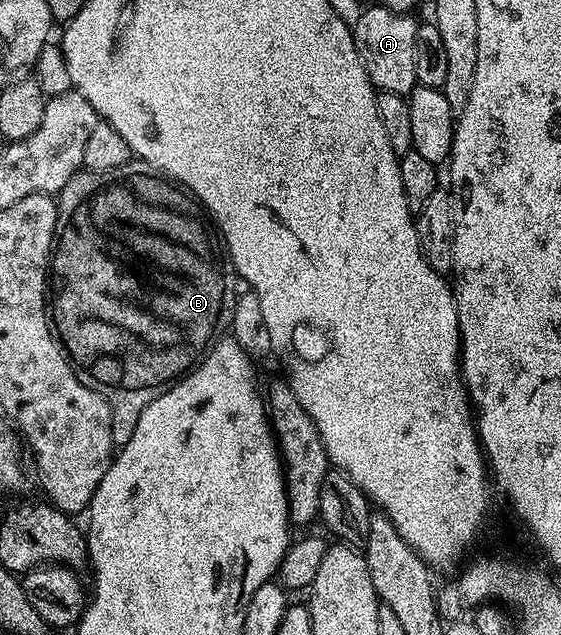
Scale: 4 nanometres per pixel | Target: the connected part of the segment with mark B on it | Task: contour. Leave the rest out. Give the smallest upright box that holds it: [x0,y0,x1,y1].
[49,160,237,447]

